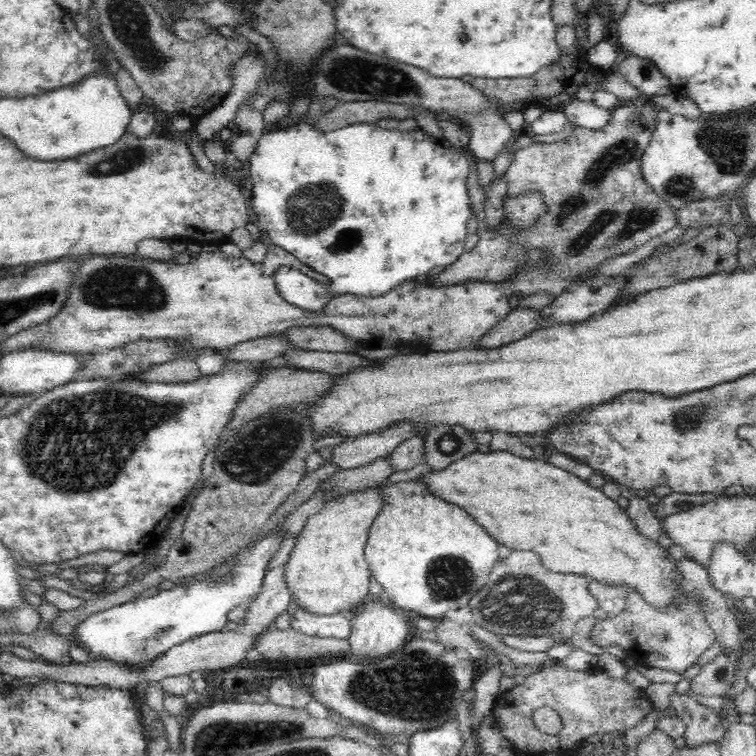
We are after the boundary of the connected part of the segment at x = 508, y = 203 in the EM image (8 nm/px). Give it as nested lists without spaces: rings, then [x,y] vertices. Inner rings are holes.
[[[537,190],[520,194],[518,198],[510,198],[504,194],[502,201],[504,201],[504,215],[508,223],[514,227],[514,231],[531,227],[535,220],[547,211],[543,196]]]

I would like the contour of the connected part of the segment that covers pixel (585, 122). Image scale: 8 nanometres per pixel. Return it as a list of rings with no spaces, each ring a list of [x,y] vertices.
[[[577,97],[564,107],[564,113],[568,121],[576,126],[594,131],[603,130],[612,121],[612,110],[600,108],[593,101],[582,102]]]

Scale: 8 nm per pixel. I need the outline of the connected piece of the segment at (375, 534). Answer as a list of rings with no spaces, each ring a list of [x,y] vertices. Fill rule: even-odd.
[[[423,482],[388,485],[382,499],[384,506],[370,526],[364,556],[392,606],[440,620],[450,610],[469,605],[500,559],[498,542],[463,508],[434,496]]]

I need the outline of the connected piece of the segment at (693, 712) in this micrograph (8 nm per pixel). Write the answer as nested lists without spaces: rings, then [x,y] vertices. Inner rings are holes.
[[[672,693],[669,697],[674,714],[687,725],[685,742],[688,747],[724,740],[728,728],[722,725],[714,709],[687,695]]]

